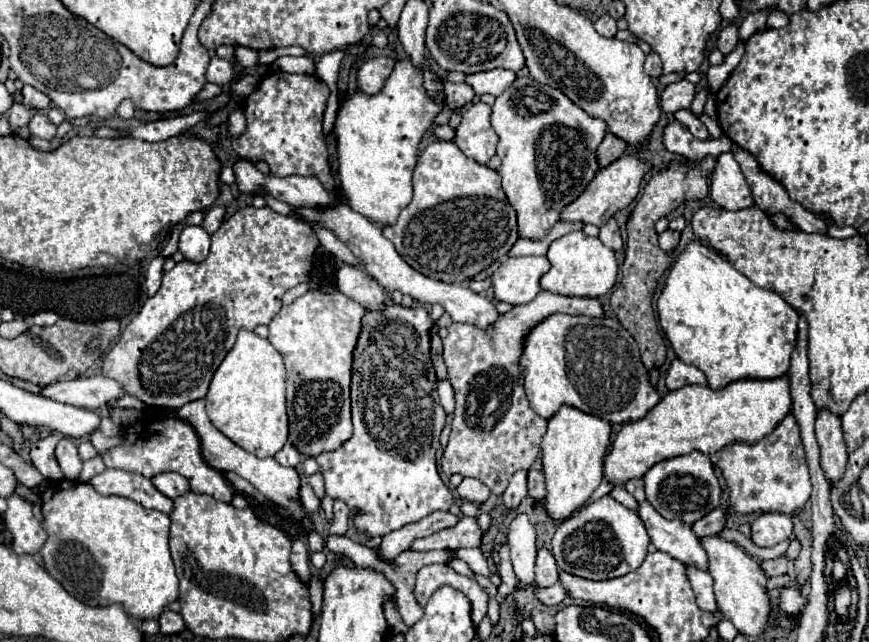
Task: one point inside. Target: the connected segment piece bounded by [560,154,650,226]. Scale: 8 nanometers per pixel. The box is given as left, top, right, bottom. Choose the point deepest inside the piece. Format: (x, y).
(613, 188)

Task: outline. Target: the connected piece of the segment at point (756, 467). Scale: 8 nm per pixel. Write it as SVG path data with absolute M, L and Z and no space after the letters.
M786 416L772 434L764 436L754 446L732 444L712 454L712 464L722 470L730 490L730 502L738 514L750 512L782 512L792 514L800 510L810 498L812 484L804 460L804 446L800 444L800 430L794 416Z

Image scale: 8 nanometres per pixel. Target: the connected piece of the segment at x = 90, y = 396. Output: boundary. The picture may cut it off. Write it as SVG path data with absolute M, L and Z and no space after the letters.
M94 374L88 378L76 378L44 386L42 394L62 404L72 404L86 410L98 410L108 402L122 398L126 390L118 380L112 380L104 374Z

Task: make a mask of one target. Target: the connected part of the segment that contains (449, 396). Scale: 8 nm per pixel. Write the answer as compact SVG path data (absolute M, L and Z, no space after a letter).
M442 380L438 384L438 394L440 394L440 402L446 410L446 414L452 414L454 412L454 388L448 380Z

